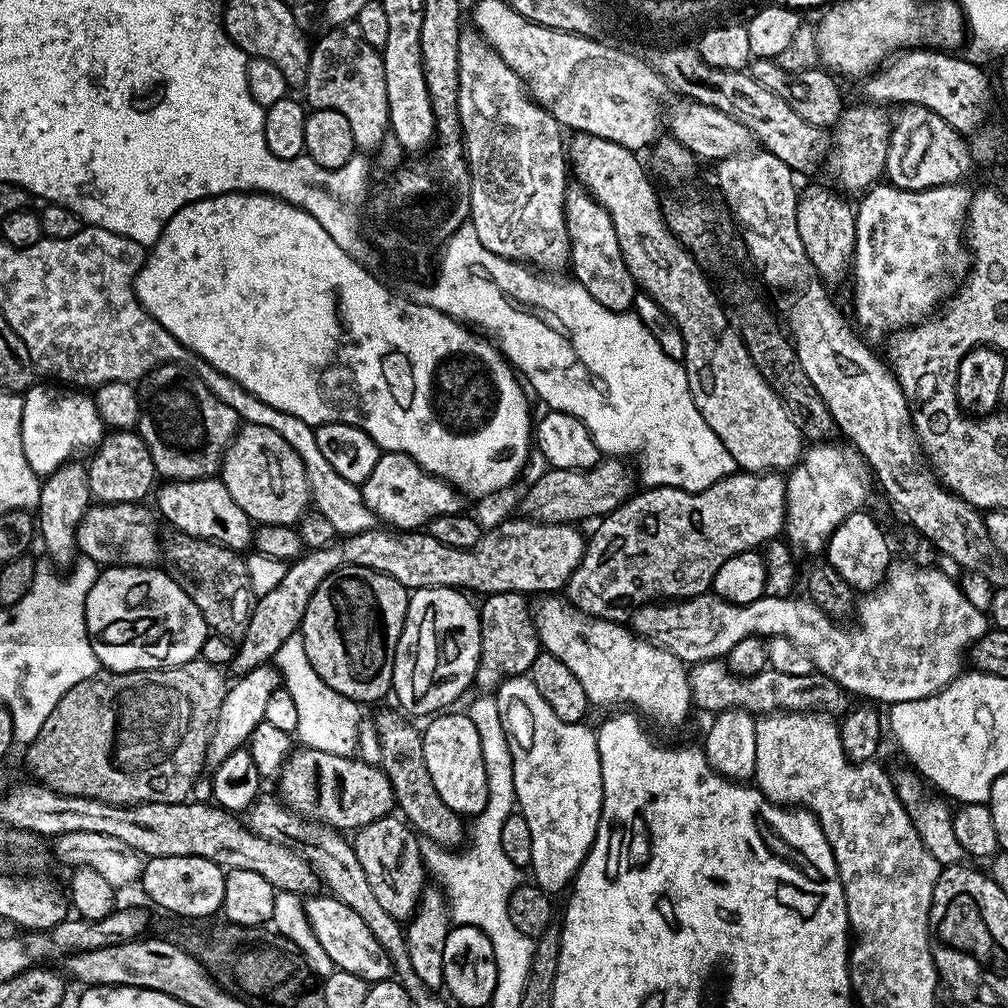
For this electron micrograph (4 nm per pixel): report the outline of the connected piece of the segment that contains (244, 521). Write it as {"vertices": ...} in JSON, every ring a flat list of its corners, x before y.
{"vertices":[[174,480,161,483,159,488,155,493,155,507,163,519,165,516,173,524,171,527,175,531,185,532,196,540,213,540,215,544,237,550,244,550,253,543,253,521,249,520,242,506,230,498,230,490,226,490,223,480]]}

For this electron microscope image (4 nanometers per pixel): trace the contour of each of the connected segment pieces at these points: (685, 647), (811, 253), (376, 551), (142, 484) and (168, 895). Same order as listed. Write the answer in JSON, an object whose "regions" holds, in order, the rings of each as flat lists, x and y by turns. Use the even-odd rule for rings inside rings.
{"regions":[[[893,562,888,565,887,572,884,573,883,580,879,585,873,587,871,590,865,591,859,597,858,603,855,605,854,617,856,616,856,625,853,628,843,628,840,624,835,624,836,620,831,615,824,613,815,602,809,598,803,600,795,600,795,595,789,594,787,596,770,596,765,594,762,598,758,598,749,604,731,604,726,602,720,596,715,594,705,594,703,596,692,596,688,600,678,600,675,602,653,602,644,604,642,607,635,609,631,613,630,623,631,631,635,632,637,636,641,636,644,640,648,640,652,644,656,644,659,648,664,648,670,654,674,654,680,660,684,661,685,665,691,666,702,662,703,660,719,660,727,657,730,650,734,650,734,646,738,646,738,642,742,642,742,638,750,636,763,636,771,638,774,636,785,636,790,638,790,642,794,642,796,646,801,648,810,659,812,659,815,671,822,676,829,676,838,687,843,688,845,692,851,694,853,697,864,696,865,701,877,702,881,700,884,706,891,706,898,702,914,702,918,698,926,698,932,696,936,692,941,692,943,688,950,681,956,679,961,675,962,669,965,667,964,658,969,655,970,649,977,640,983,638,985,632,990,628,990,621,985,613,980,612,975,606,966,598,966,594,962,594,959,583,955,579,952,580,944,572,939,572,933,566,925,566,915,562,908,562,909,564,899,564]],[[808,188,799,193,796,201,796,217,798,218,798,238,802,238,802,246,825,285,833,286,844,275,849,275,850,265,854,260,856,250,856,214,853,205,848,205,843,200,845,197,839,191,828,188]],[[515,518,516,520,504,520,497,528,492,528,483,533,479,542,477,542,470,550,467,548,455,548,454,546,446,546,442,542,438,542,438,538,434,538,430,535,427,530,400,530,392,531,385,530,383,527,377,526,360,532,356,536,345,536,337,539,335,542,329,542,324,548,313,548,305,551,299,559,291,561,285,567,284,573,282,574,282,582,278,582,278,586,274,586,274,590,270,590,268,595,259,597,258,603,253,607,252,615,250,617,251,623,254,625,254,630,249,630,241,640,238,641,238,647,240,648,236,652,236,657,232,660,232,676,239,678,244,676,248,671,254,670,256,667,262,667,267,665,269,661,276,655,276,651,282,646,282,642,286,642,286,638,297,635,300,631,300,623,302,618,306,614,306,606,310,602,310,598,314,594,314,590,318,590,318,586,322,586,322,582,328,577,335,568,345,568,347,564,353,564,354,566,366,566,370,570,378,570,382,574,386,574,390,578,394,578,399,582,403,588,409,590,415,590,418,588,455,588,457,590,467,590,469,593,472,592,484,592,483,594,491,594,493,592,523,592,525,594,556,594,561,590,567,589,568,579,570,574,574,574,574,570,578,566,578,562,582,562,584,557,584,545,586,543,585,533,579,532,579,527,576,524,539,524,537,520,530,520,527,518]],[[109,431,103,440,100,441,100,444,95,447,90,457,92,457,92,461,87,461,86,467,88,469,88,481,90,482,93,501,101,504,134,504,143,501,145,499,143,496,148,491,151,493,154,485,157,483,158,477,154,466,154,458,150,458,150,450,140,436,139,431]],[[154,857,143,861,138,884,162,911,204,920,223,909,225,875,225,869,204,857]]]}

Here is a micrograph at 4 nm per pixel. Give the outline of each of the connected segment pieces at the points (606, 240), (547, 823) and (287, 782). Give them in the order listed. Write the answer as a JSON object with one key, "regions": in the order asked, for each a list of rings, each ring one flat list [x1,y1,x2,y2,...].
{"regions":[[[572,186,564,199,564,221,570,245,570,272,573,272,571,275,575,283,582,285,594,302,602,302,606,310,629,311,635,305,638,289,630,270,626,270,610,214,606,214,606,210,585,188]],[[529,675,508,677,494,695,498,702,499,727,506,734,508,749,511,750,517,807,529,823,532,878,544,892,557,894,562,889,565,891,575,879,576,872,592,848,601,820,604,791,596,733,585,723,568,723,559,718,542,698]],[[303,746,288,753,278,773,279,799,292,812,306,820,325,824,337,830,359,830,370,822,381,820,396,808,396,795,383,768,367,764,355,755,330,754]]]}

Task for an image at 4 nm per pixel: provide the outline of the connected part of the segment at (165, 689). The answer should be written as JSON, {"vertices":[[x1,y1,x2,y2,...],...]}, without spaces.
{"vertices":[[197,658,177,668,162,668,150,672,113,672,111,676,103,676,100,670,97,670,90,678,86,678,82,682,75,684,70,690,66,690,66,694,56,703,54,710,50,710,50,718,46,718,46,722,42,722,42,730,38,730,38,738,34,738,26,746,26,752,28,752,28,768,36,775,33,777,51,791,57,792,60,796,85,796,88,799,98,799,110,804,133,805,142,803,182,803,187,801,197,781,201,779,202,773,200,773,200,771,206,768,207,746,212,737,213,724,218,718,219,707,222,706,224,695,227,694,230,685,228,680,224,681,223,674,220,673,210,661,204,659,205,658]]}

